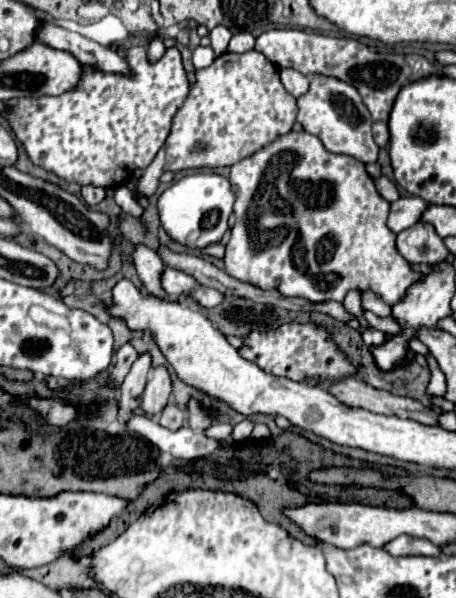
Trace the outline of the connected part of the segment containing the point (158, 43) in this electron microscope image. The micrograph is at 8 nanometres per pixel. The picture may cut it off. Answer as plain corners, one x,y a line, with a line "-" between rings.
151,40
149,46
147,46
147,58
149,62
159,62
165,54
165,44
163,40

